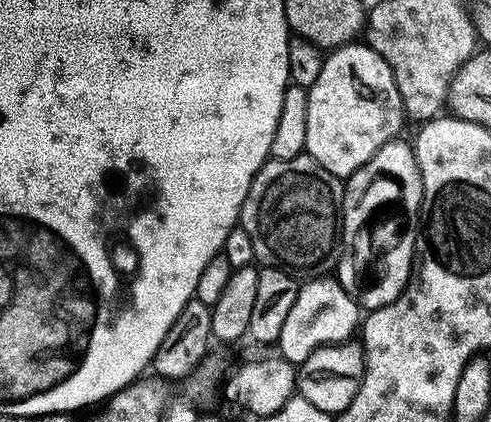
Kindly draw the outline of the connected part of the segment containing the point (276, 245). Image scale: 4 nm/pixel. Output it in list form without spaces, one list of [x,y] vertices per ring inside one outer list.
[[[307,153],[295,156],[291,160],[269,158],[259,168],[251,180],[251,188],[243,200],[239,225],[251,236],[251,245],[255,247],[255,259],[262,267],[270,266],[293,275],[298,280],[320,278],[328,275],[336,267],[339,257],[339,223],[343,218],[341,200],[343,182],[323,164],[319,164]]]

